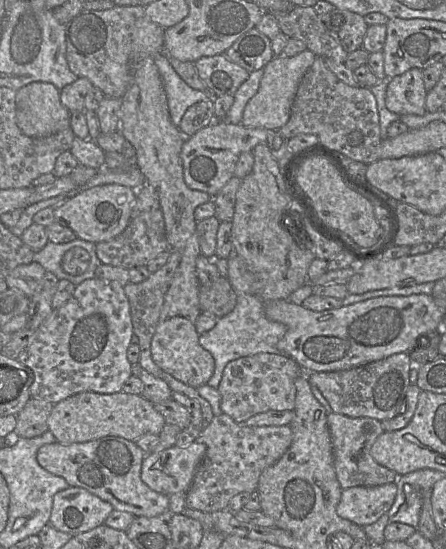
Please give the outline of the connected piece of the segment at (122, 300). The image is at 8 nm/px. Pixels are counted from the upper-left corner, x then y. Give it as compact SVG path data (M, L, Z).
M100 278L84 280L75 287L72 297L63 306L53 309L17 359L33 371L31 397L56 404L81 392L121 392L125 381L132 375L127 350L133 336L130 304L124 286L117 281Z

